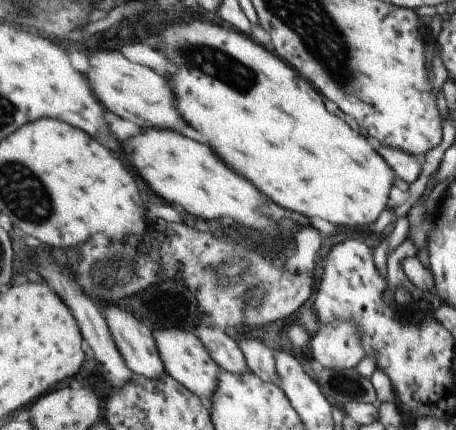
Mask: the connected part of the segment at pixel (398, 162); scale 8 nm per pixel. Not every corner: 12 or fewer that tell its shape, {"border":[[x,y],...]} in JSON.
{"border":[[367,138],[369,146],[393,170],[401,186],[417,180],[413,155]]}

